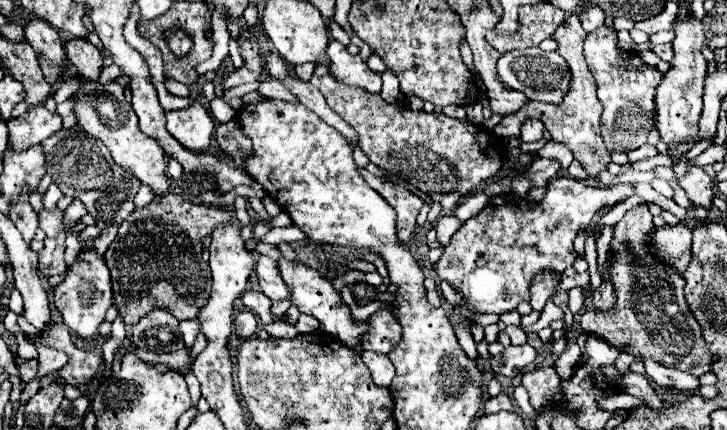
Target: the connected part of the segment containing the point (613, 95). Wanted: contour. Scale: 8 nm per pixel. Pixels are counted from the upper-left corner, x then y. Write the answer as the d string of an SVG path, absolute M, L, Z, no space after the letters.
M607 26L599 28L599 32L587 34L585 58L597 84L597 98L603 104L601 136L607 150L631 152L643 146L647 142L649 128L655 126L655 88L663 74L653 66L645 66L631 52L619 50L617 36Z

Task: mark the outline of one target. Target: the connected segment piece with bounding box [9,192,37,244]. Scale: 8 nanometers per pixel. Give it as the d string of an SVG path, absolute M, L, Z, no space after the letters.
M21 192L19 200L13 202L9 206L9 216L11 220L17 224L21 236L27 240L27 244L33 240L35 232L37 232L37 214L33 210L33 206L29 204L29 196L27 192Z

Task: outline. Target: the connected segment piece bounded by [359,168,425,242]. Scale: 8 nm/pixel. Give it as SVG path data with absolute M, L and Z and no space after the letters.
M365 168L359 170L359 174L373 190L377 190L397 210L397 236L401 242L407 242L411 238L411 234L415 232L417 214L425 202L419 196L415 196L413 192L409 192L407 188L393 184L389 180L383 180L379 176L373 176Z

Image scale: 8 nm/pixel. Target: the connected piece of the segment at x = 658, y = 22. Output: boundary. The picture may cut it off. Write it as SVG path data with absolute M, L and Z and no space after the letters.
M667 2L667 6L663 8L663 12L651 20L643 20L643 22L637 22L635 28L637 30L643 30L647 34L655 34L659 30L669 30L675 22L675 16L677 16L677 4L675 2Z

